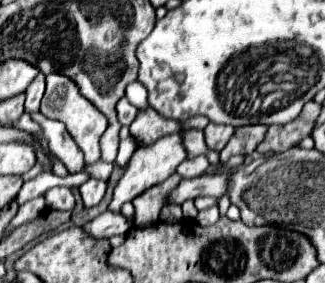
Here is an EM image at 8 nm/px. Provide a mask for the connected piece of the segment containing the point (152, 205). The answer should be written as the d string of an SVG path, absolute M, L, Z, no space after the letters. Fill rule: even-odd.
M172 174L170 178L152 186L152 190L146 190L144 194L140 194L140 198L132 202L136 208L136 226L152 226L152 222L158 222L158 214L166 204L168 194L178 186L180 180L180 174Z

